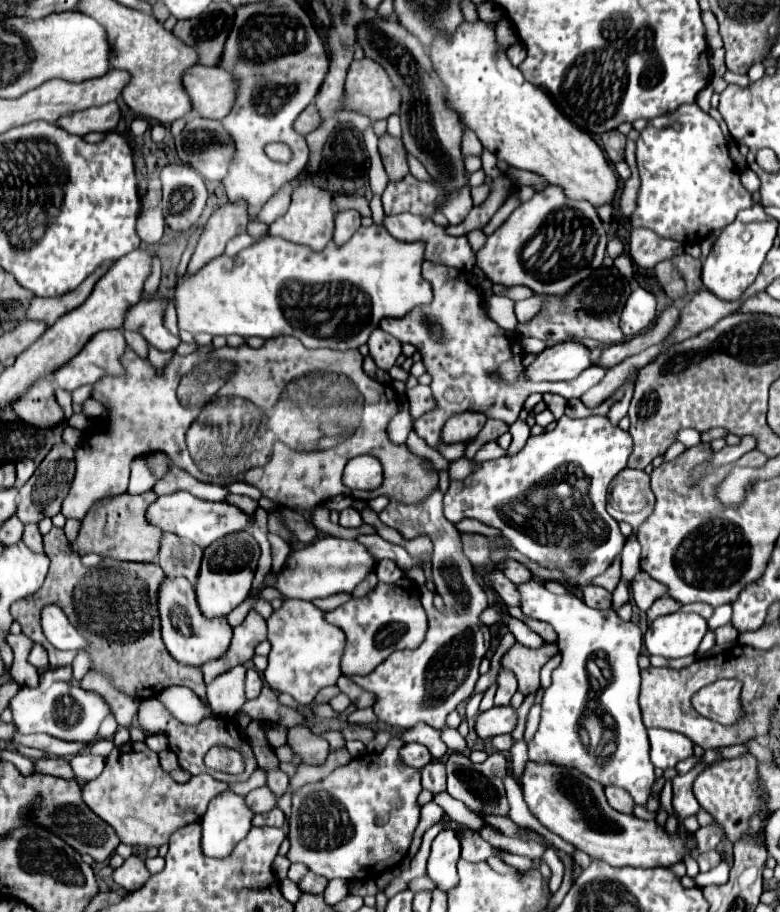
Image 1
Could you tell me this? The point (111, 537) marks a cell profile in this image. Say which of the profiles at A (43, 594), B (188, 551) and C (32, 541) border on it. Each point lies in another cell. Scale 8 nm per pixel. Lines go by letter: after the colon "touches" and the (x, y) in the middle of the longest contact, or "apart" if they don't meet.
A: touches (128, 560)
B: touches (160, 547)
C: apart

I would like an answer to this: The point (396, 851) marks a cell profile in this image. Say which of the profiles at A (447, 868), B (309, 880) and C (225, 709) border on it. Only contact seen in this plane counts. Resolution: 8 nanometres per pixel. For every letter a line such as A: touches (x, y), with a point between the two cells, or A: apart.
A: apart
B: touches (319, 875)
C: apart

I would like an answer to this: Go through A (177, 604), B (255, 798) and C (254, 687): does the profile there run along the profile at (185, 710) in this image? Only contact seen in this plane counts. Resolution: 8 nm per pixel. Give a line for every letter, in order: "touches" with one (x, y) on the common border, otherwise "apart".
A: apart
B: apart
C: apart

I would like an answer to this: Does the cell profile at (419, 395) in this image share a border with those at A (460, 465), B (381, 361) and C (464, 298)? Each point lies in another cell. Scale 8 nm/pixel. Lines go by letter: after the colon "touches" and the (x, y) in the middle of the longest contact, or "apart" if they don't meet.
A: apart
B: apart
C: touches (432, 407)

